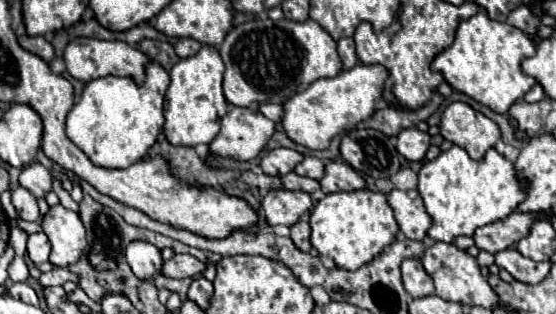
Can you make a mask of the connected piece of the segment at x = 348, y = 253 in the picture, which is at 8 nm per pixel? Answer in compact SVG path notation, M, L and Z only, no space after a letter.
M370 189L326 195L312 209L310 227L312 227L312 235L310 235L312 247L320 255L334 259L338 267L350 271L366 265L376 255L380 255L382 249L388 247L398 233L398 223L394 219L392 207L388 205L386 193L370 191Z

